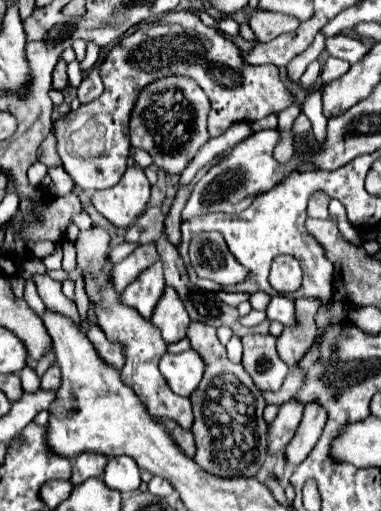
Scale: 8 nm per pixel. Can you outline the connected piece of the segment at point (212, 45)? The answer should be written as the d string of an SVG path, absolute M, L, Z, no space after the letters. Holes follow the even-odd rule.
M142 24L134 34L124 36L106 52L98 62L98 70L104 82L104 94L98 100L68 112L66 120L54 126L62 166L82 190L102 190L120 182L130 154L130 108L134 106L138 92L162 76L184 74L200 84L212 102L208 116L210 136L224 134L234 122L254 122L294 104L294 96L280 78L276 66L248 66L232 40L224 38L216 28L202 24L194 28L178 24ZM150 62L158 66L150 68Z

